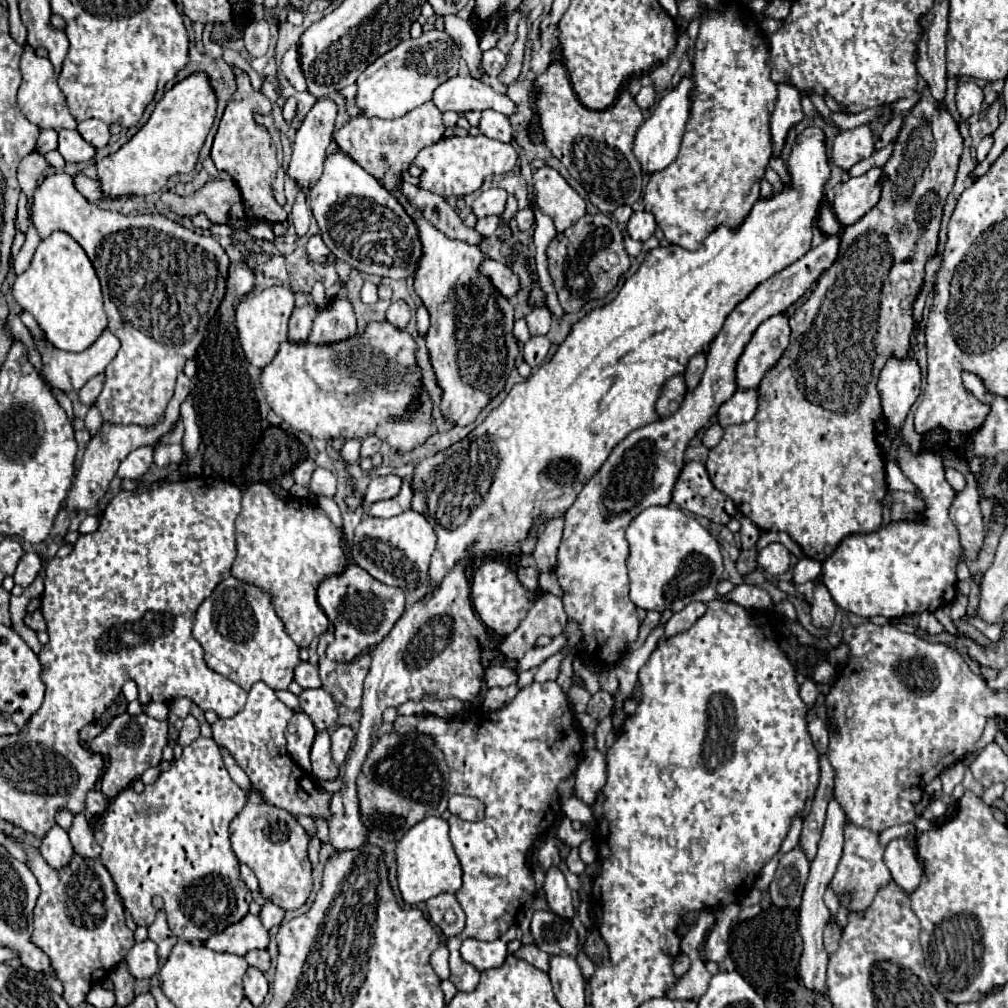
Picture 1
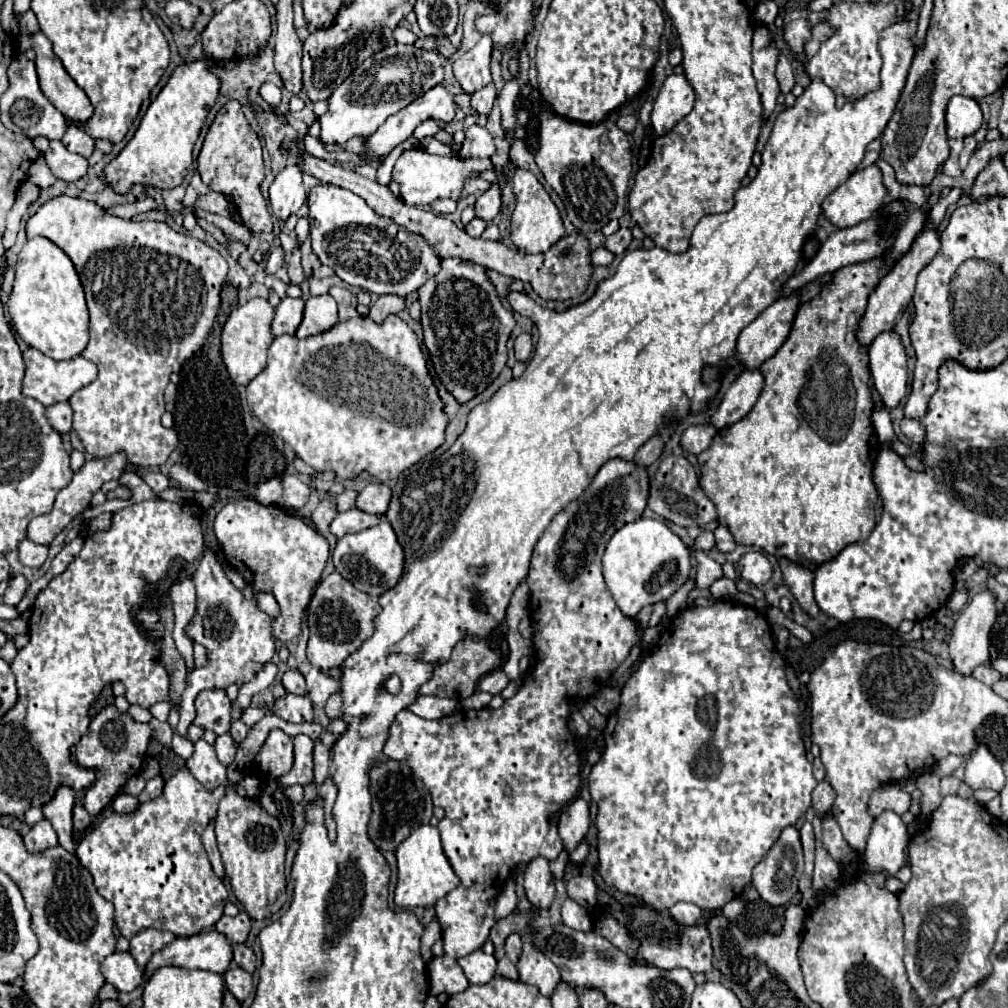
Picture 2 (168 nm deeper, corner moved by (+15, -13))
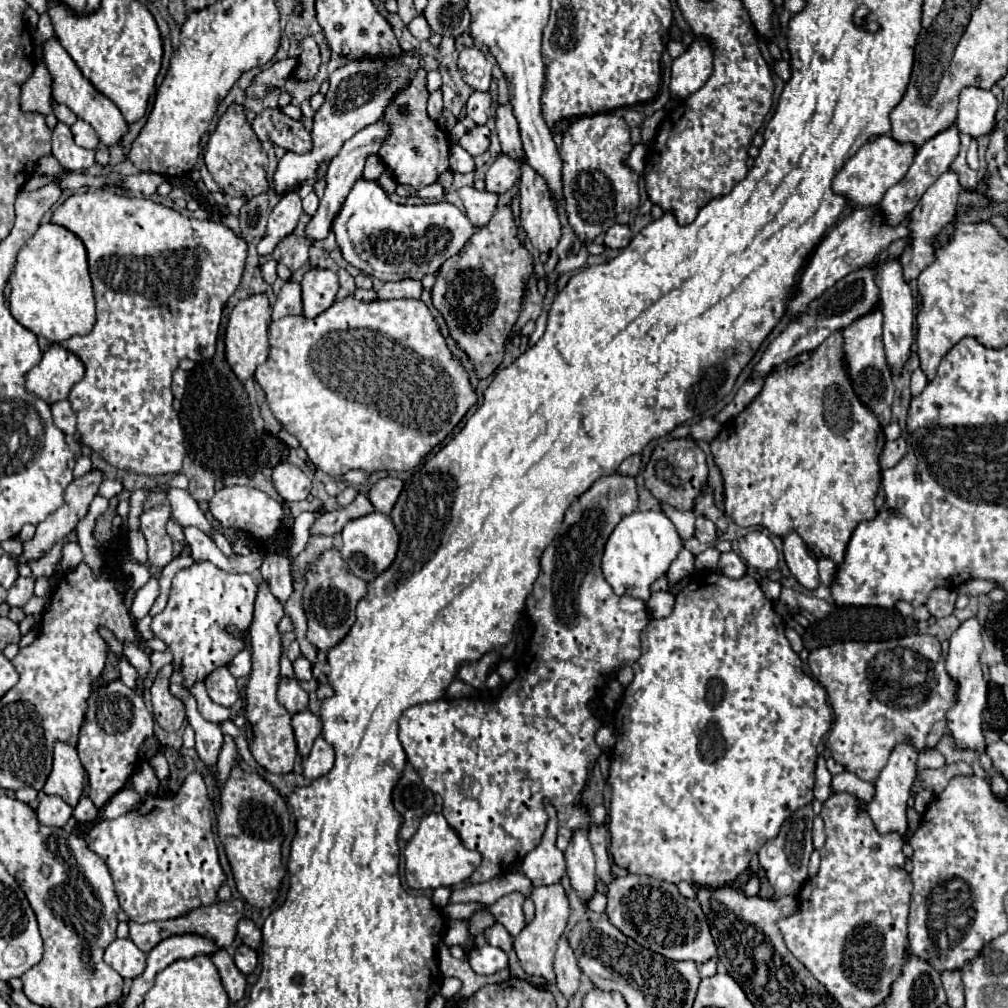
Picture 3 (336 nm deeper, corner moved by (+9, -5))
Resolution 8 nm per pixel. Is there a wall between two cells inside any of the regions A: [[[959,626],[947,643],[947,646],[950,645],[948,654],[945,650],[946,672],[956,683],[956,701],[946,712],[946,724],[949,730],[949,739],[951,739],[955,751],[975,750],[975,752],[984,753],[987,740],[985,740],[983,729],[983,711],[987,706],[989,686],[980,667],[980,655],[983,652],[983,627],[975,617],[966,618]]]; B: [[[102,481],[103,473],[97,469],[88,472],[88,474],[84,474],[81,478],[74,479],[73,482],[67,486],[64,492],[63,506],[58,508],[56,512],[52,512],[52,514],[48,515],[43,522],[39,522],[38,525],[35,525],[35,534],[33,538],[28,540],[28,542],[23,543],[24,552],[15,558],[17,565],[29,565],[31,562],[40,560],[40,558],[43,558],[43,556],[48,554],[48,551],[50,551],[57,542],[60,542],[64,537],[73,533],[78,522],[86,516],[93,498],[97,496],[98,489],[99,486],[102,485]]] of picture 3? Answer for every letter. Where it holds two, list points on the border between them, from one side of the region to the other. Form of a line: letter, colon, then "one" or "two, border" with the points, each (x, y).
A: one
B: one

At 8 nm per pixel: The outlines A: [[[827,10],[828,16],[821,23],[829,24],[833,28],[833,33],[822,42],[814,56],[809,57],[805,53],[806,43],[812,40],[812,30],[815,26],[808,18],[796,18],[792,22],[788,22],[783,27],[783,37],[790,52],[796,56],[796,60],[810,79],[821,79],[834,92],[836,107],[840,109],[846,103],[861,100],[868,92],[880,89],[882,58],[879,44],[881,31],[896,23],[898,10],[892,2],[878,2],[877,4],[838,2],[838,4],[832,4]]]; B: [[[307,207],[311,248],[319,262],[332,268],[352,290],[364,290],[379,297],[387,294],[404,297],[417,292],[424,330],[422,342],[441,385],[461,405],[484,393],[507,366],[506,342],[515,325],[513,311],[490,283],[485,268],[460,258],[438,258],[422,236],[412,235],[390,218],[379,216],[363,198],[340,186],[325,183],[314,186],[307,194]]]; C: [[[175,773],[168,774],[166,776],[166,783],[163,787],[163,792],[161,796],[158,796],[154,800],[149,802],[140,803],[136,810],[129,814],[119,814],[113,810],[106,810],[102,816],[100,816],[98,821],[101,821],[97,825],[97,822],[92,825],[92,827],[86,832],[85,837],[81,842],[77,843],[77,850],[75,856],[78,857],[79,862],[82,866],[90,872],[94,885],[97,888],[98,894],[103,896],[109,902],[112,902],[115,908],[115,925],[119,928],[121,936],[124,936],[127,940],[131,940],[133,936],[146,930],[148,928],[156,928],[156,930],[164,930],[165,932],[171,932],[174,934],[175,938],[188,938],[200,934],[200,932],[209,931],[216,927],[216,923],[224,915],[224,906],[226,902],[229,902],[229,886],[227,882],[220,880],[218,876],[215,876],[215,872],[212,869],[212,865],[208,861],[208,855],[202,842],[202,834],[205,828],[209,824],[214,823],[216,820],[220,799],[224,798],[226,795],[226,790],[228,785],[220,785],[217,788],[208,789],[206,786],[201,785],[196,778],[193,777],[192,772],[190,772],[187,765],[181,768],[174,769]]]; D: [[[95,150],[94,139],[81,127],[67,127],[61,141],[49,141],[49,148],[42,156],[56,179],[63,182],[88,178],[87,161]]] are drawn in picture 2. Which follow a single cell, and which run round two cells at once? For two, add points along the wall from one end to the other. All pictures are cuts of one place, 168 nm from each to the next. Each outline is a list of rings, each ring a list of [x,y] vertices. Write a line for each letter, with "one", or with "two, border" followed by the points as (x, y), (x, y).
A: one
B: two, border (441, 259), (439, 270), (417, 291)
C: one
D: two, border (61, 141), (70, 151), (79, 153), (86, 159)

